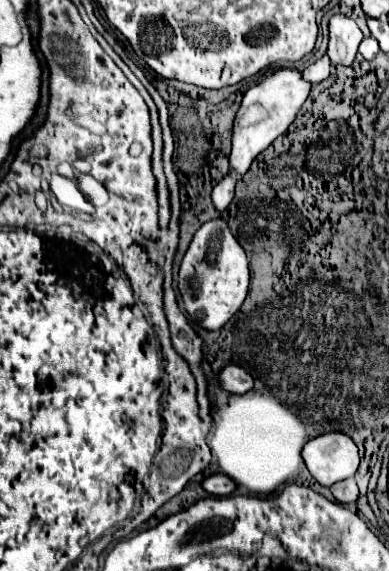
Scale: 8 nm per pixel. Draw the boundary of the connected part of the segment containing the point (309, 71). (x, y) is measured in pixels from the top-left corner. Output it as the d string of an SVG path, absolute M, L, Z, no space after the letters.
M328 55L320 57L316 63L312 63L310 67L306 67L302 71L302 77L306 81L310 81L310 83L320 83L320 81L328 79L328 75L330 75L330 59L328 59Z

